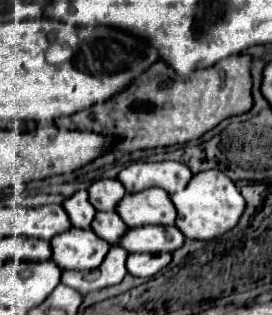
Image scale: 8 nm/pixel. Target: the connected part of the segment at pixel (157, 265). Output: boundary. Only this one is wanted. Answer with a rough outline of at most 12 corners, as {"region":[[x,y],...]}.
{"region":[[129,253],[127,271],[153,277],[171,261],[171,253]]}

